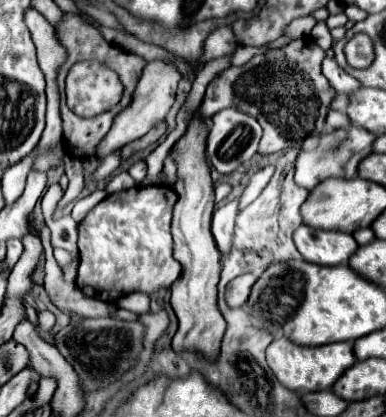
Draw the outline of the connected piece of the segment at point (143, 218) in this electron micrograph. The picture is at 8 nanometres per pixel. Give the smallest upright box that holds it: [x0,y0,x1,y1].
[78,185,182,303]

